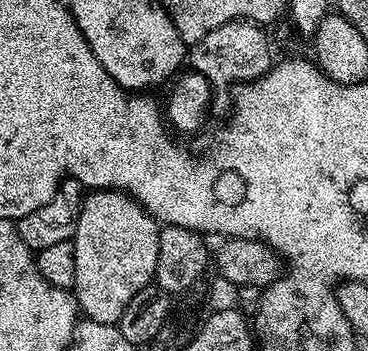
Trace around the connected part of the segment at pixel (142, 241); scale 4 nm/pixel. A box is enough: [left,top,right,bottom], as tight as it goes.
[73,189,159,325]

